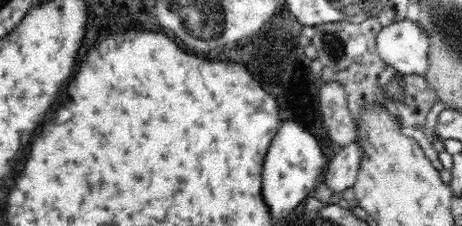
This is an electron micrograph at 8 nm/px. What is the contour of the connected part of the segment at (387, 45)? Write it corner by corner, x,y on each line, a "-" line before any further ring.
403,19
382,26
376,48
380,57
400,74
425,77
429,70
430,39
417,21

